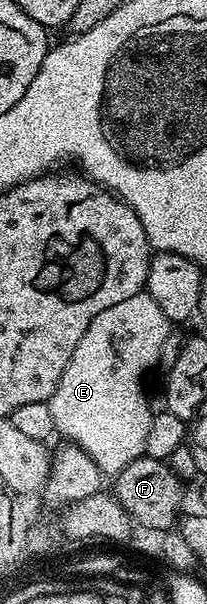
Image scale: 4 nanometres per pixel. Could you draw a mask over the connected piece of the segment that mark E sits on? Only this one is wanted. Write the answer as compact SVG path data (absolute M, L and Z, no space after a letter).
M140 293L128 297L118 305L109 305L109 309L97 313L93 321L89 321L89 329L85 329L85 337L77 341L77 349L73 349L73 357L69 357L69 365L65 365L65 373L61 373L61 381L57 381L57 389L49 400L49 413L53 413L56 432L64 440L76 443L93 461L97 461L99 470L104 476L118 475L125 465L137 461L145 454L145 437L149 437L149 425L153 408L147 404L147 395L143 392L143 378L147 370L165 355L165 341L172 338L173 325L161 313L161 305L153 301L153 297Z

